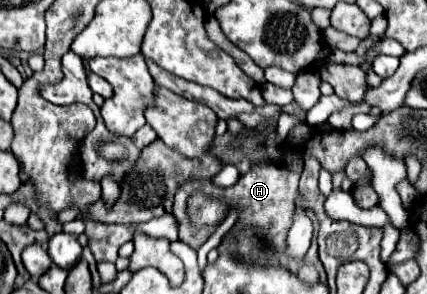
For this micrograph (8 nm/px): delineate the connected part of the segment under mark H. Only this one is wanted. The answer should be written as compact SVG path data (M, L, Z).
M260 163L260 165L254 165L248 173L240 175L236 185L226 187L226 189L216 187L210 179L188 179L176 191L174 205L172 205L172 211L170 211L180 225L180 241L188 243L192 249L198 249L214 233L214 229L208 229L208 233L196 233L196 237L192 237L192 233L188 233L188 217L184 213L186 199L192 195L192 191L204 191L204 193L212 193L214 197L224 197L230 203L230 207L242 205L240 221L244 221L244 225L252 225L252 227L260 229L268 243L282 249L282 245L286 243L286 233L292 225L292 215L294 215L294 207L296 207L296 197L298 197L298 177L300 177L298 173L284 171L276 165L262 165Z

